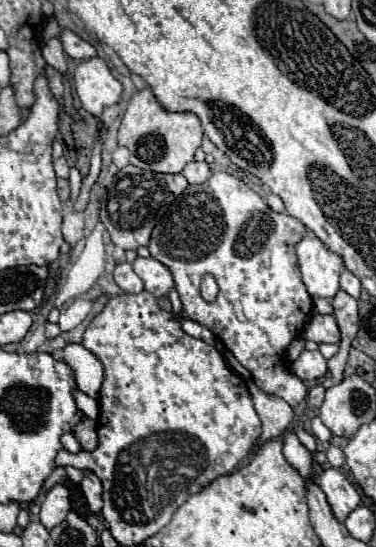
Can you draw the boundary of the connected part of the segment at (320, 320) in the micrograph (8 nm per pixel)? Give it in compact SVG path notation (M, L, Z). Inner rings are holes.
M313 314L311 320L305 324L303 330L303 338L305 340L313 340L317 344L321 342L331 342L331 344L339 344L339 326L335 316L321 316L321 314Z

